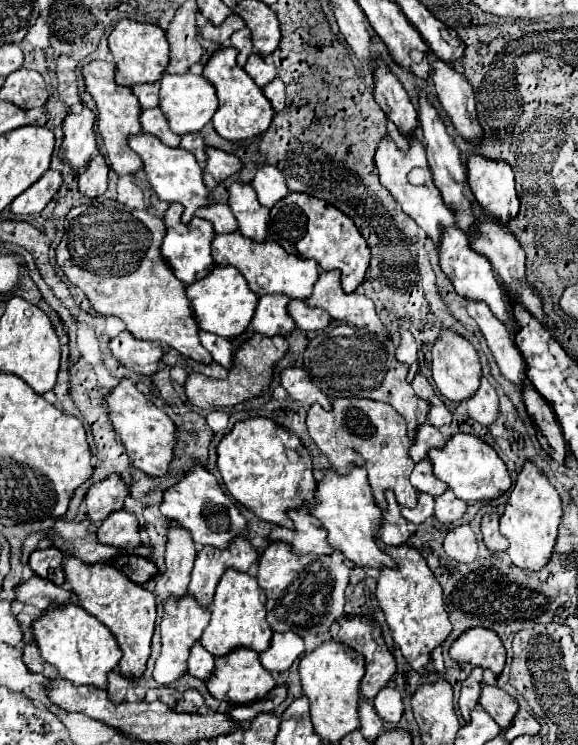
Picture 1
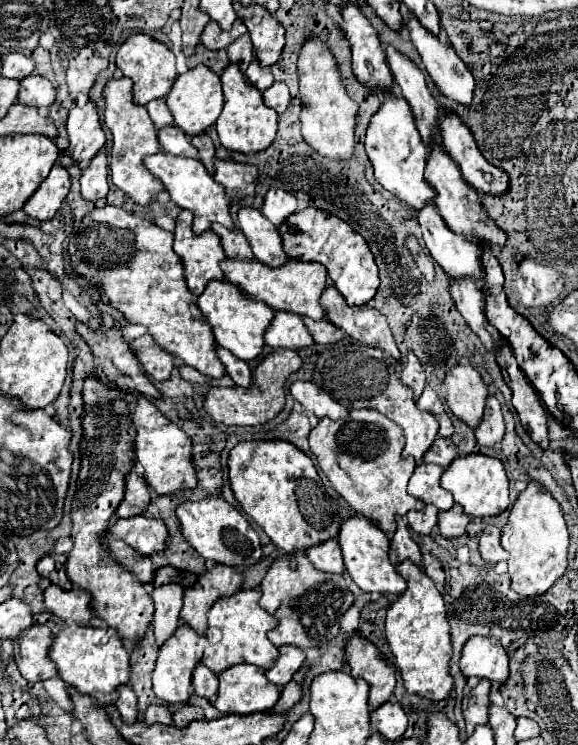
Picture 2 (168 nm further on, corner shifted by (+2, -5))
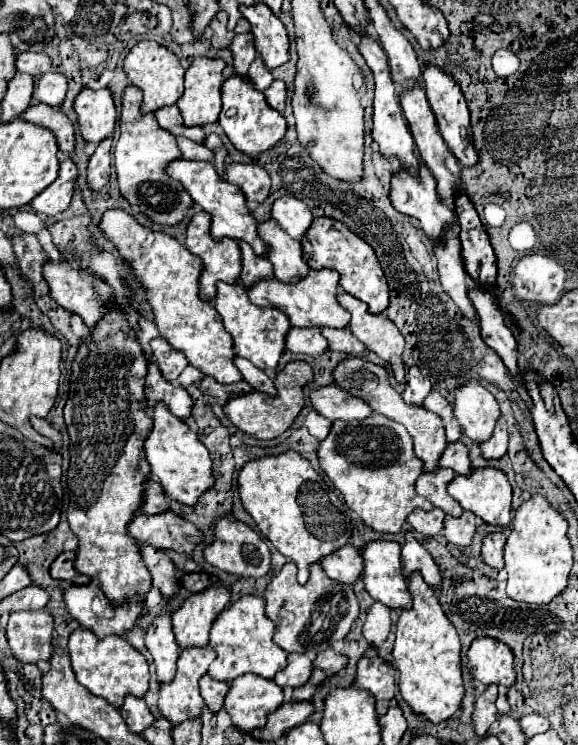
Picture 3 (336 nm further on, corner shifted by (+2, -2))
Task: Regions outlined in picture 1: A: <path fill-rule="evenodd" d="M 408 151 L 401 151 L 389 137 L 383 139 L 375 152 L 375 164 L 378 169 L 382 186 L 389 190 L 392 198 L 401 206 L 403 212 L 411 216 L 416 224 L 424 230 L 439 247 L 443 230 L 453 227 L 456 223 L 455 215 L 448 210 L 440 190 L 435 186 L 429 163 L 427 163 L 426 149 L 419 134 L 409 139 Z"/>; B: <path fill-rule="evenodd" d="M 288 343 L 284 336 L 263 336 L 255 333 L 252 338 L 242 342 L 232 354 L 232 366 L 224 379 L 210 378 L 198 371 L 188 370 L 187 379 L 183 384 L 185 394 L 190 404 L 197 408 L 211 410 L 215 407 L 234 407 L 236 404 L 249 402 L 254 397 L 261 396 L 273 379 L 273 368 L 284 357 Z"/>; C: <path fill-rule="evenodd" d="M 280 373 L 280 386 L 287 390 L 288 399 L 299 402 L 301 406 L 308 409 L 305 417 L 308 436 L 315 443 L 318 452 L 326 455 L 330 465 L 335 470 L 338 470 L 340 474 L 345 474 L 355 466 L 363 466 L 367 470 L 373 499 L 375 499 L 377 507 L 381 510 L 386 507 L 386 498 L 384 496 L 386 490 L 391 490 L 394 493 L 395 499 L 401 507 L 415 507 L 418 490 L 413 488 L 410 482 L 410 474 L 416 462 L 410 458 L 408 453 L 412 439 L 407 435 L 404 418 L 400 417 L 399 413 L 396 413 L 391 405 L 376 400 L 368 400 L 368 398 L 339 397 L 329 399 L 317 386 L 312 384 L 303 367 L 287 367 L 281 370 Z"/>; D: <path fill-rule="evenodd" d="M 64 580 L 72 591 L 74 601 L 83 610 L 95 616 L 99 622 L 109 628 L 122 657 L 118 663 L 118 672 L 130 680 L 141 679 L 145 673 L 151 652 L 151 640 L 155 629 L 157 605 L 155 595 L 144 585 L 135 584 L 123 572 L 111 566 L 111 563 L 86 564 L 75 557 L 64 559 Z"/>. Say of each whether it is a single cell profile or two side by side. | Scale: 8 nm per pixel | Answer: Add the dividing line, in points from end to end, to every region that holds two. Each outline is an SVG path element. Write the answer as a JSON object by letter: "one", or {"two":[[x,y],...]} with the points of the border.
{"A":"one","B":"one","C":{"two":[[332,399],[329,408],[324,408],[318,402],[313,403],[307,408]]},"D":"one"}

